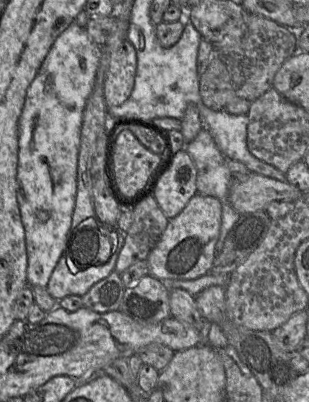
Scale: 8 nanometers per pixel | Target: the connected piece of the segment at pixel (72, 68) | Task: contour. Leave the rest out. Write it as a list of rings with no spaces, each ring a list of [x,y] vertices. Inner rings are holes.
[[[72,22],[57,37],[27,89],[19,118],[17,201],[25,229],[27,281],[32,288],[37,286],[47,288],[52,272],[67,245],[76,203],[83,112],[93,88],[100,55],[101,47],[92,41],[86,29]]]

